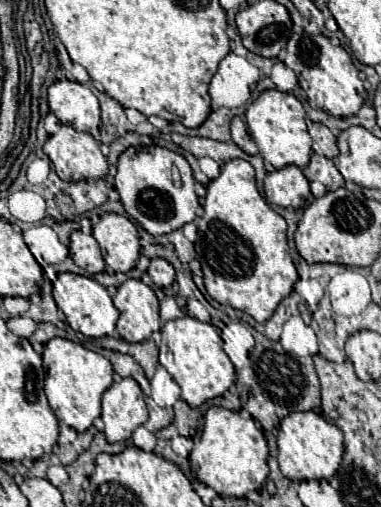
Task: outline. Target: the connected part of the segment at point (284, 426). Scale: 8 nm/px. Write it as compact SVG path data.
M314 410L294 412L280 420L278 426L278 464L290 480L328 480L340 466L344 444L342 430Z

